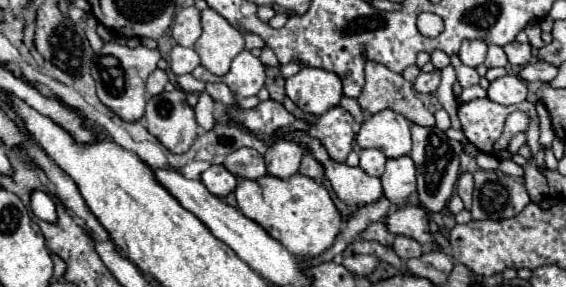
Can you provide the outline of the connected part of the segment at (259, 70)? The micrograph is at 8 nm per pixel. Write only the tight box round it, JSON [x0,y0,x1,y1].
[193,50,265,98]

